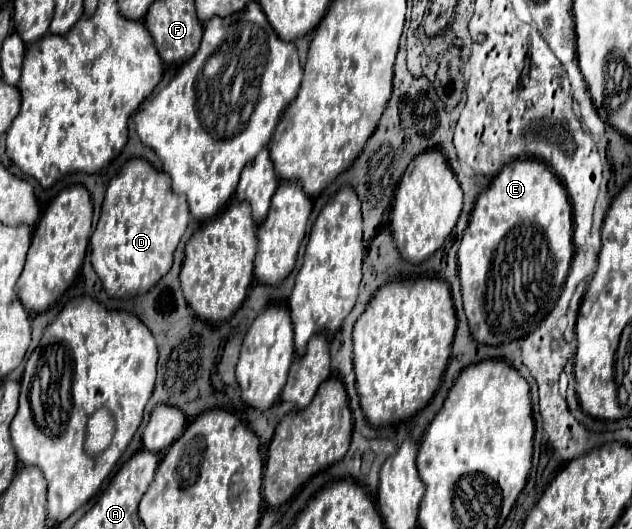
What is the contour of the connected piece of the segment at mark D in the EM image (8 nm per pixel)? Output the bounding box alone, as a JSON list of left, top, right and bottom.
[91,159,191,299]

